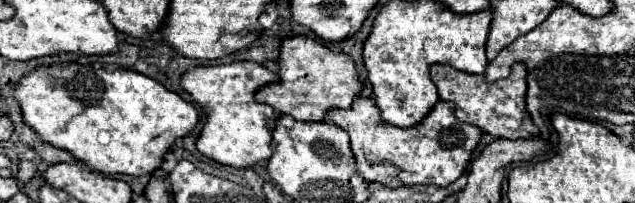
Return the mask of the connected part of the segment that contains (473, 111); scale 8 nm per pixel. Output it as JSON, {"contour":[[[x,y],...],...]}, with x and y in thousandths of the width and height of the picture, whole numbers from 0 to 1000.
{"contour":[[[680,320],[680,399],[690,429],[693,488],[712,498],[718,517],[717,576],[756,626],[762,655],[794,685],[841,685],[847,675],[847,626],[838,606],[835,557],[828,557],[828,350],[825,320],[809,320],[809,389],[787,389],[769,409],[759,369],[740,369],[718,350],[709,320]]]}

